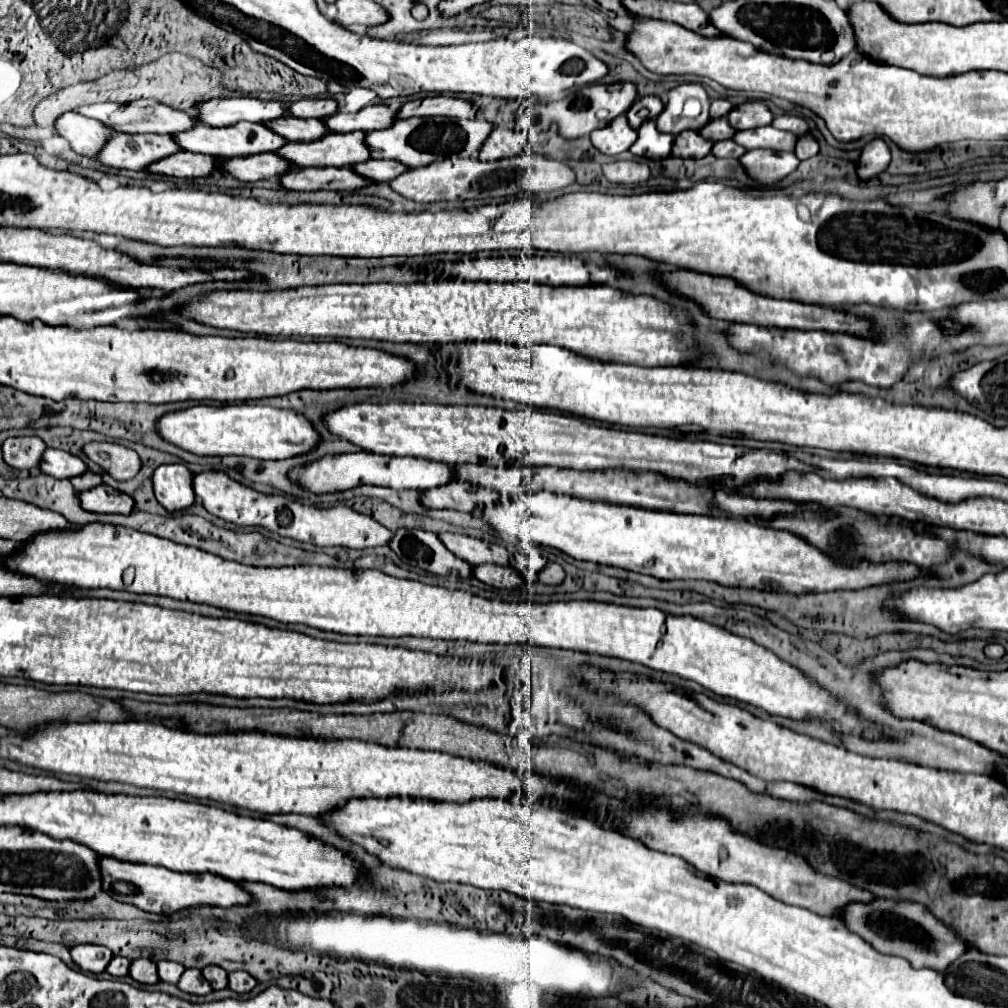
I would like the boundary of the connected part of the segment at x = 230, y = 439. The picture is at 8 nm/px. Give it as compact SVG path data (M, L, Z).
M197 404L157 418L157 434L197 456L249 456L249 458L291 458L309 452L319 442L319 432L297 412L253 404L207 406Z

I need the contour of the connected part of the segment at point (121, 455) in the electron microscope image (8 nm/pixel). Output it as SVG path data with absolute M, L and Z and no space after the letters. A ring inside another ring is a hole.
M89 442L85 446L85 454L93 462L97 462L105 472L109 472L115 480L129 480L137 476L141 470L139 454L121 444Z

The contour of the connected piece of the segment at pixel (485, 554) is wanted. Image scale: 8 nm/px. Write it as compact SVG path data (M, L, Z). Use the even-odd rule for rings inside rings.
M439 534L441 542L451 550L457 558L469 562L471 566L479 564L499 564L499 566L509 566L511 564L511 554L506 548L488 541L469 538L463 534Z

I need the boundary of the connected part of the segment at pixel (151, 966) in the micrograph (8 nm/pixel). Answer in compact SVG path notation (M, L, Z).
M137 960L137 962L131 962L129 966L129 976L141 984L155 984L159 980L157 976L157 964L153 960Z

